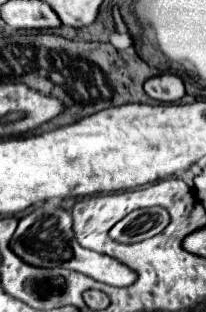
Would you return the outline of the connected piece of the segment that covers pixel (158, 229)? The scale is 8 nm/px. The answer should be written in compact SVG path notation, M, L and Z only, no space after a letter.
M148 207L128 213L122 221L126 223L126 243L138 243L160 235L170 223L170 213L164 207Z

